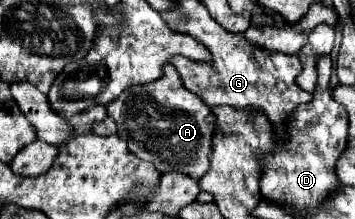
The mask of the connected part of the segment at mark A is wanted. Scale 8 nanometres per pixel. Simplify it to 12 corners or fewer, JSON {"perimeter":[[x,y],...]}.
{"perimeter":[[173,65],[107,105],[129,151],[201,179],[215,117]]}

